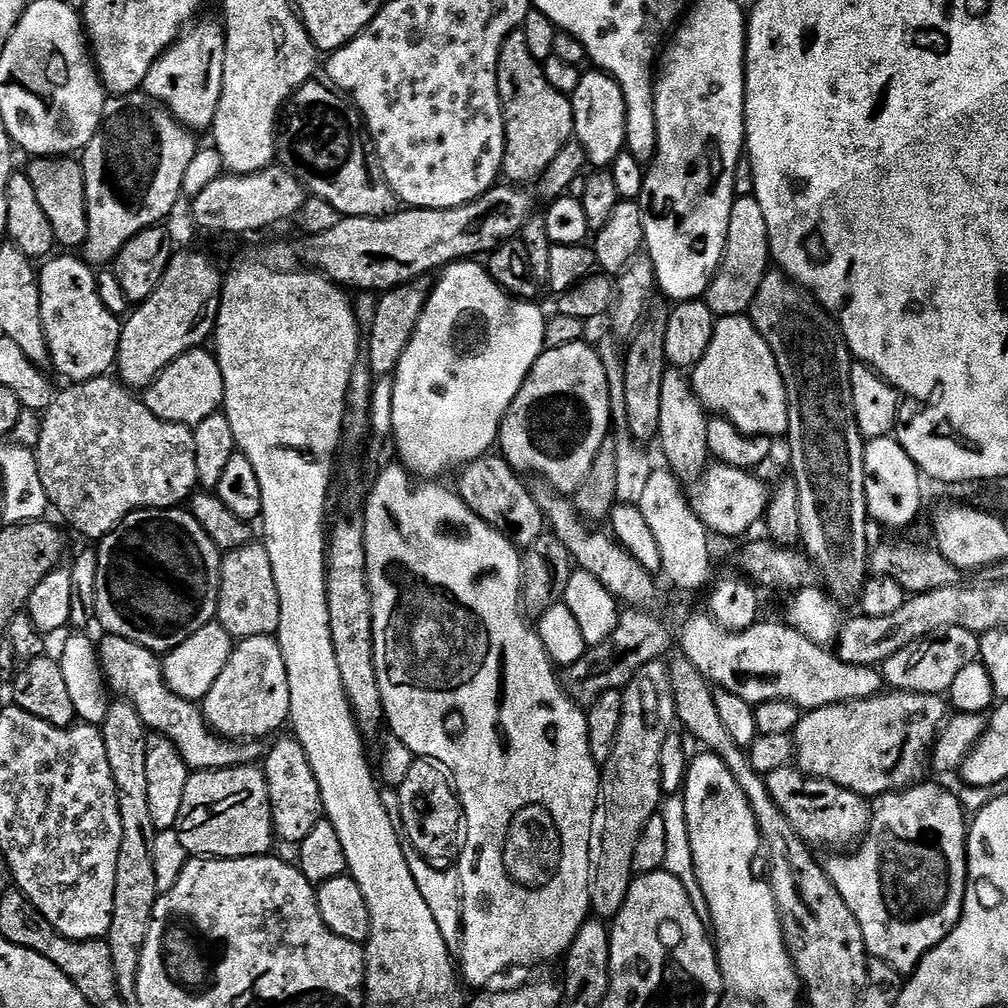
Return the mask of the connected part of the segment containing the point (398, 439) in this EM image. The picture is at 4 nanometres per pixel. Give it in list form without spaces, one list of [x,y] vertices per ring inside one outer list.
[[[475,259],[458,260],[454,264],[448,265],[439,273],[440,281],[437,279],[433,283],[432,290],[428,294],[428,301],[422,310],[422,318],[418,326],[412,332],[406,346],[406,354],[402,354],[402,362],[397,366],[394,379],[391,381],[392,391],[390,397],[393,400],[393,430],[391,439],[396,442],[396,448],[400,451],[399,459],[409,465],[420,464],[423,460],[433,460],[442,471],[448,472],[459,469],[472,460],[477,460],[480,456],[487,456],[493,451],[494,445],[500,439],[500,423],[504,420],[504,415],[510,410],[510,402],[518,394],[522,382],[530,374],[534,362],[544,351],[544,328],[546,315],[539,308],[539,303],[527,300],[518,300],[515,296],[509,296],[504,289],[494,282],[494,278],[489,274],[487,267]]]

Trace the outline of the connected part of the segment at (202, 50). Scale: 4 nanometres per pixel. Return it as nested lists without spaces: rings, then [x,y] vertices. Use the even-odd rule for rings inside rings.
[[[199,20],[189,23],[172,47],[156,59],[154,66],[150,66],[150,74],[146,74],[142,89],[147,99],[167,108],[176,121],[196,134],[207,133],[212,127],[222,98],[222,74],[226,70],[223,23]]]

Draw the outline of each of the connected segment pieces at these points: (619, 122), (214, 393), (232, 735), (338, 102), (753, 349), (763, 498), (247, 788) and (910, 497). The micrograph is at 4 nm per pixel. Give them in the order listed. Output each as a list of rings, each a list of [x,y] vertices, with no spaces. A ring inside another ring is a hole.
[[[599,70],[585,71],[578,82],[578,90],[570,97],[574,114],[575,143],[582,146],[588,164],[593,169],[607,169],[622,153],[626,142],[626,98],[620,84],[606,72]]]
[[[207,347],[192,348],[186,354],[174,358],[162,374],[149,388],[143,389],[142,399],[145,406],[158,419],[175,424],[184,424],[195,429],[197,424],[206,422],[206,418],[217,415],[224,406],[224,383],[222,382],[222,370],[215,355],[207,352]]]
[[[255,636],[249,640],[241,640],[233,647],[232,656],[226,662],[222,674],[218,674],[218,682],[210,686],[210,694],[202,701],[204,718],[208,727],[221,736],[237,742],[256,742],[259,736],[268,736],[280,727],[289,723],[290,686],[286,678],[286,662],[282,658],[280,644],[270,636]]]
[[[313,78],[307,84],[303,84],[291,98],[285,102],[280,110],[280,119],[278,121],[278,135],[276,137],[276,154],[278,157],[279,167],[286,169],[290,174],[294,174],[294,178],[298,178],[298,182],[304,188],[305,193],[317,196],[324,204],[329,204],[334,211],[340,212],[341,217],[346,216],[365,216],[366,218],[382,218],[383,216],[392,216],[398,210],[398,201],[394,190],[384,180],[384,173],[380,170],[380,165],[376,158],[372,137],[368,134],[368,127],[364,125],[364,118],[360,115],[356,105],[348,99],[347,96],[341,94],[337,89],[329,86],[327,83],[319,84],[319,79]]]
[[[747,315],[722,316],[716,320],[710,346],[706,346],[706,354],[702,354],[695,368],[691,369],[690,379],[705,412],[724,416],[734,422],[738,430],[751,436],[787,437],[786,386],[774,354],[770,346],[766,346],[766,338],[762,338]]]
[[[715,462],[709,463],[701,476],[691,485],[690,503],[694,514],[704,523],[707,531],[716,536],[747,537],[755,524],[763,521],[770,499],[769,485],[764,485],[751,471]]]
[[[251,763],[205,772],[193,771],[186,782],[186,794],[182,794],[182,810],[178,814],[176,828],[182,838],[182,846],[186,846],[188,853],[196,858],[241,860],[243,856],[269,855],[273,851],[272,840],[275,841],[277,835],[263,767]]]
[[[883,436],[864,445],[864,489],[869,517],[888,528],[904,528],[916,520],[920,512],[920,480],[922,473],[906,454],[899,440]]]

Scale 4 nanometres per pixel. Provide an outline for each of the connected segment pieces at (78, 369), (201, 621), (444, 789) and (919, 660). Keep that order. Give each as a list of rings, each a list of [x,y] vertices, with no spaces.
[[[56,254],[45,259],[38,272],[42,326],[48,343],[51,367],[53,369],[56,367],[65,376],[65,381],[81,384],[90,378],[109,375],[115,369],[122,324],[118,317],[110,314],[110,310],[106,310],[106,306],[102,306],[102,298],[98,298],[96,272],[93,265],[76,254],[60,255],[64,256]]]
[[[165,506],[162,508],[142,508],[123,520],[119,526],[113,528],[111,532],[105,535],[104,539],[99,541],[95,549],[98,558],[98,586],[96,587],[96,620],[98,624],[104,627],[103,631],[109,636],[121,636],[130,642],[138,642],[138,646],[146,646],[150,651],[157,654],[167,654],[172,649],[182,646],[190,634],[202,630],[202,626],[213,623],[216,620],[216,611],[218,610],[218,598],[220,597],[220,562],[222,553],[216,547],[215,542],[208,537],[206,530],[198,526],[198,522],[193,518],[191,511],[184,512],[180,506]]]
[[[427,758],[413,759],[410,774],[406,774],[406,782],[400,784],[398,791],[398,824],[407,843],[413,844],[424,857],[433,862],[459,861],[460,852],[466,842],[464,808],[448,773],[444,771],[442,762]]]
[[[950,626],[934,630],[898,650],[882,665],[882,675],[893,689],[901,692],[927,692],[929,694],[947,693],[950,682],[963,667],[974,662],[980,655],[980,637],[970,630]]]

